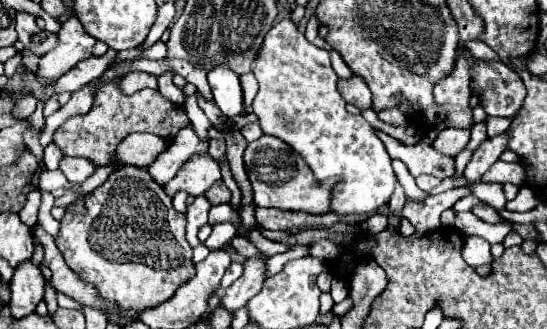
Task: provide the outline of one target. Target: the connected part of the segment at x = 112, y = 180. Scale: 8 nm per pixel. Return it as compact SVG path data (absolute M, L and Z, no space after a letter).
M125 165L115 169L101 187L85 197L85 213L65 213L55 243L67 265L79 273L81 279L95 283L105 299L117 301L121 307L133 311L161 305L171 299L181 283L195 275L195 265L191 261L193 249L185 239L185 215L173 209L173 199L143 167Z

